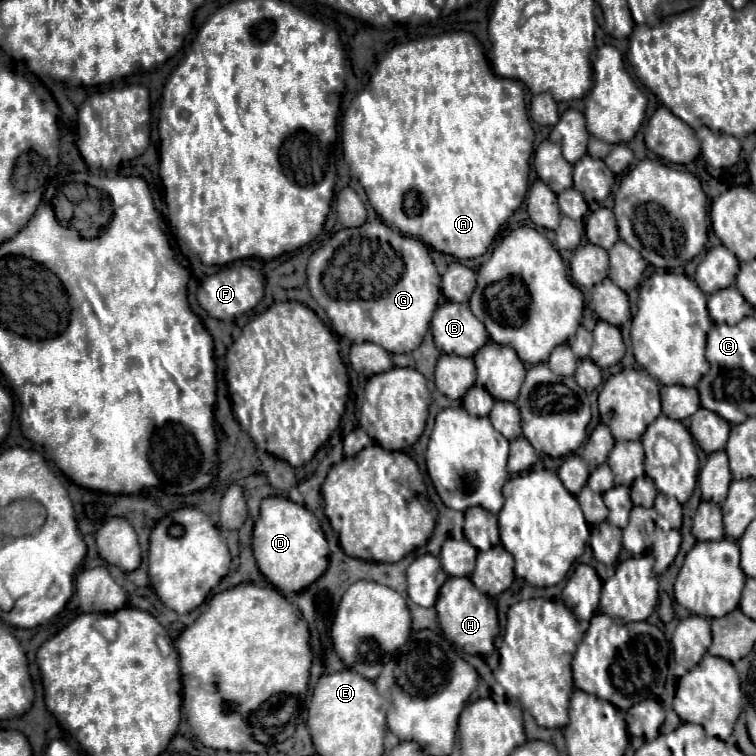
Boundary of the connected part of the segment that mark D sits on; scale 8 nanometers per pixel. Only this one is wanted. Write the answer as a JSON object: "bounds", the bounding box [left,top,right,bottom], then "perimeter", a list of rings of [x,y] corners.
{"bounds":[252,497,328,593],"perimeter":[[[266,497],[252,531],[252,551],[262,575],[282,593],[298,593],[314,583],[328,565],[328,541],[312,511],[284,497]]]}

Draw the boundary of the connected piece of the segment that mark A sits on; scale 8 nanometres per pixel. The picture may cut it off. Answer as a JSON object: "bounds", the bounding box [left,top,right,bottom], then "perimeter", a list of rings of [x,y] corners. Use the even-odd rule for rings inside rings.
{"bounds":[342,31,534,259],"perimeter":[[[466,31],[444,32],[436,37],[424,37],[408,43],[400,43],[390,49],[378,62],[376,73],[370,77],[370,83],[362,93],[358,93],[350,107],[344,111],[342,117],[342,147],[344,147],[344,161],[350,167],[350,175],[358,177],[360,185],[364,187],[370,205],[376,213],[400,233],[418,237],[436,251],[446,255],[454,255],[456,259],[472,259],[486,253],[492,239],[495,239],[501,227],[514,213],[528,191],[528,161],[532,155],[534,131],[528,121],[526,105],[524,105],[524,85],[514,79],[502,79],[492,73],[492,66],[483,53],[482,46],[474,35]]]}

